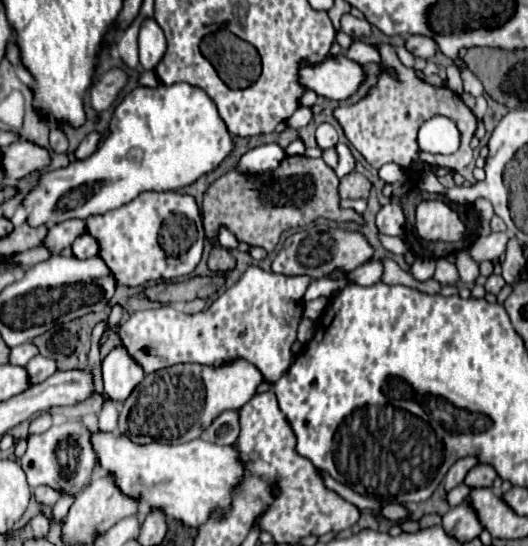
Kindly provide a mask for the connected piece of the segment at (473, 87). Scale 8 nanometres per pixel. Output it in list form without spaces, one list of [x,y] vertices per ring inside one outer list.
[[[468,66],[460,68],[460,76],[462,76],[462,82],[464,82],[464,92],[470,92],[472,96],[482,96],[484,94],[482,82],[468,70]]]

